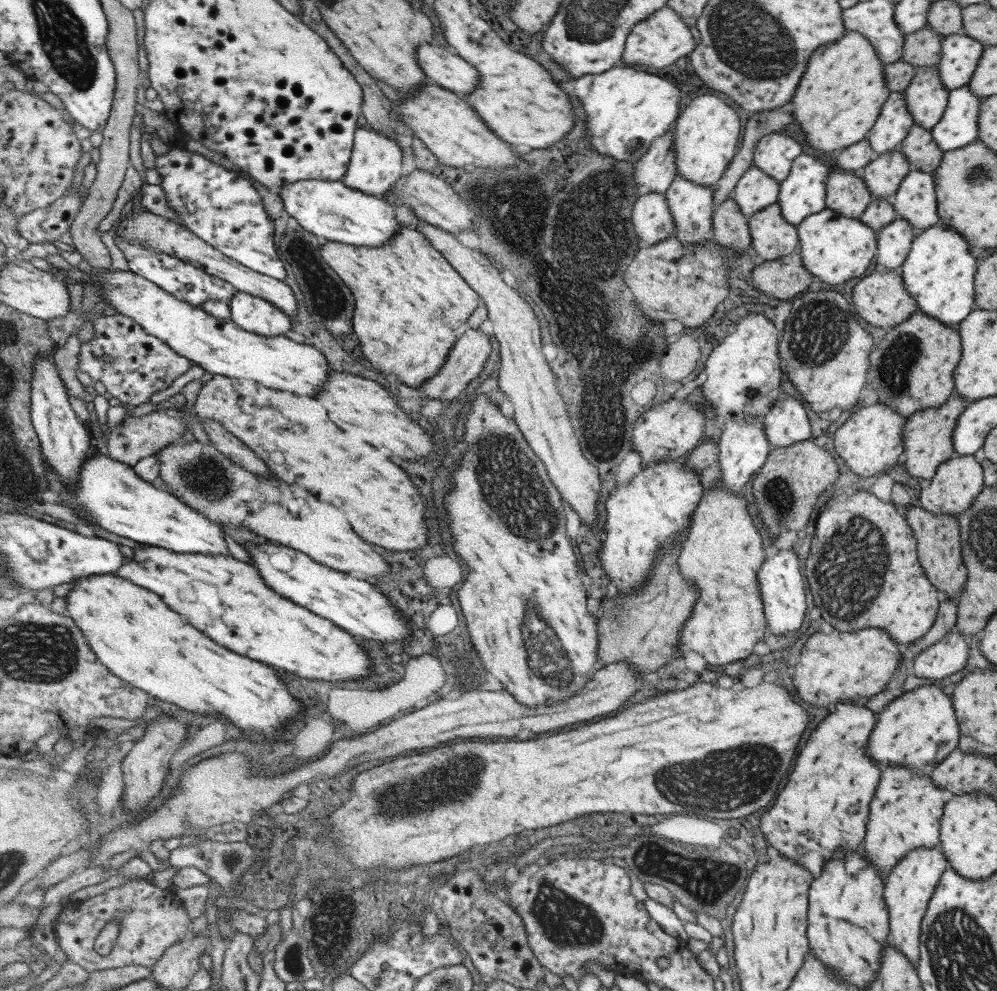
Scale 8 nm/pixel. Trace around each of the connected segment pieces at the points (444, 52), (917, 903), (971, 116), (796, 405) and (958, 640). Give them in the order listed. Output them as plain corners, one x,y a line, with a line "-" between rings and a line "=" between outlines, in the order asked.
436,43
419,46
419,65
431,82
460,96
466,95
461,92
475,90
479,84
477,68
=
938,843
929,848
914,848
908,852
883,880
882,897
888,912
888,944
894,946
913,964
919,958
918,938
921,917
925,914
928,900
947,867
948,862
940,851
=
967,84
949,91
941,118
929,129
940,152
955,150
976,140
981,101
969,91
=
783,394
776,399
774,406
762,418
762,431
765,432
771,448
787,448
794,442
802,442
802,440
810,438
809,430
811,430
811,424
809,424
805,408
795,399
=
952,629
914,657
913,674
917,678
945,678
966,665
968,650
961,634

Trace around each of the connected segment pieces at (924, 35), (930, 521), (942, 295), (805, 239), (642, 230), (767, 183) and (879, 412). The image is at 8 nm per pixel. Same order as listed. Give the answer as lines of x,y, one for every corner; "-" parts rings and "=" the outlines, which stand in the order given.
925,26
903,38
903,63
913,67
935,67
941,58
942,38
=
918,505
909,507
903,515
915,538
916,557
925,577
941,597
955,598
957,602
966,580
966,568
960,555
960,533
955,516
929,513
=
935,224
917,232
899,273
903,288
915,300
917,312
956,327
975,309
973,277
977,262
969,255
967,241
956,231
=
824,208
806,216
796,226
800,261
802,267
825,284
836,285
861,276
873,262
876,253
876,238
872,228
858,218
845,218
=
651,192
639,197
631,221
636,236
644,246
671,238
676,230
669,201
663,192
=
751,164
739,177
731,197
739,207
740,213
748,216
775,203
778,190
779,182
=
884,404
864,405
848,417
833,434
835,454
845,462
853,474
861,478
884,473
894,468
897,456
901,454
902,426
906,418

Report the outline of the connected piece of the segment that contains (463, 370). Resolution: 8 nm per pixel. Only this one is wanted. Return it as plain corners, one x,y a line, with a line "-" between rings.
466,328
461,338
455,343
454,350
450,352
441,370
432,379
426,380
420,387
417,387
424,395
424,400
427,401
428,397
455,402
457,396
461,396
461,390
465,390
467,384
485,370
487,360
489,360
491,350
493,350
490,336
491,334
485,334
478,328

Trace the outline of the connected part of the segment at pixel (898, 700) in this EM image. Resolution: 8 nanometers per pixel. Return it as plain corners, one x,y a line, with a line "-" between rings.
919,686
896,696
876,714
865,752
877,764
906,766
928,776
937,763
957,747
959,736
950,696
945,695
939,686

